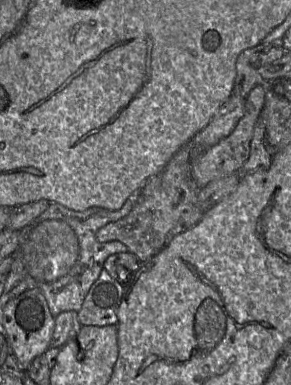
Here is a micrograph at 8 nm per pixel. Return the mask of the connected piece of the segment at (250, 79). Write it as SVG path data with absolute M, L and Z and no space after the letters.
M258 44L252 48L243 50L236 60L236 77L232 93L243 98L258 84L264 80L260 77L257 68L258 56L264 51L269 50L271 45Z

